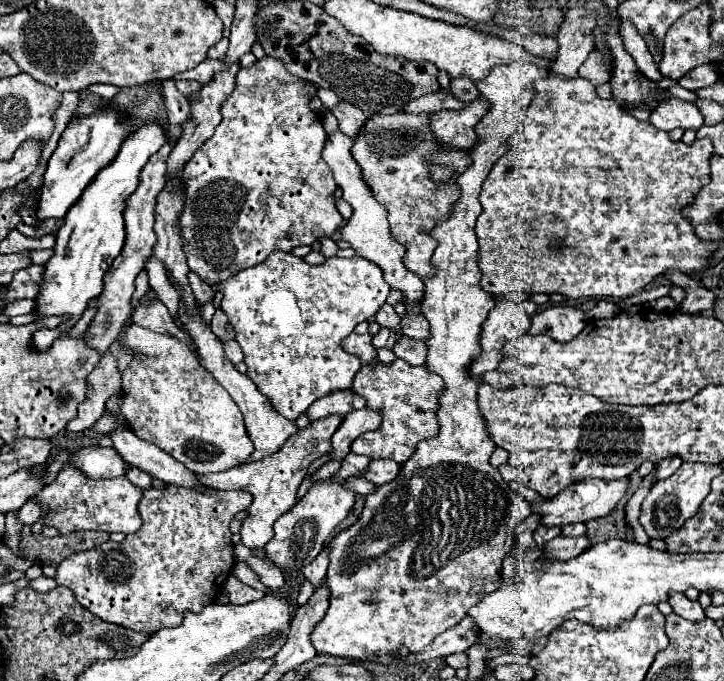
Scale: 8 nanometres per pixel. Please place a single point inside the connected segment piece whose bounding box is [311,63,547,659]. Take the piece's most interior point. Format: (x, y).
(449, 516)

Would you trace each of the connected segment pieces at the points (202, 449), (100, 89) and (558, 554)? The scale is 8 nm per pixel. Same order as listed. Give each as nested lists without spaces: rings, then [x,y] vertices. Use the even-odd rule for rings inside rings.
[[[129,325],[125,335],[115,339],[109,347],[111,353],[119,353],[121,349],[129,349],[131,355],[141,353],[145,359],[133,357],[129,367],[123,371],[123,401],[121,415],[125,417],[129,429],[143,441],[149,441],[169,453],[173,459],[183,463],[193,473],[217,473],[227,471],[241,465],[255,447],[251,447],[251,439],[247,437],[243,415],[235,401],[223,387],[219,387],[217,379],[199,362],[190,347],[169,334],[160,334],[151,329],[143,329],[139,325]]]
[[[95,85],[95,87],[89,87],[89,91],[95,91],[97,95],[101,95],[103,99],[113,99],[121,87],[113,87],[113,85]]]
[[[581,535],[581,537],[555,537],[551,539],[551,543],[545,545],[547,557],[549,559],[571,559],[579,553],[583,553],[589,547],[589,537]]]

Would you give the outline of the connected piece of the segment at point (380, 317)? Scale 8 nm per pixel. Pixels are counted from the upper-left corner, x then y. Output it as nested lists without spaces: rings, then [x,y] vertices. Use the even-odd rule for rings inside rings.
[[[385,303],[385,305],[379,309],[379,313],[375,315],[375,321],[377,321],[381,327],[387,327],[387,329],[391,329],[391,331],[397,331],[397,339],[403,337],[403,335],[401,335],[399,317],[397,317],[397,313],[395,313],[395,309],[393,309],[391,305]]]

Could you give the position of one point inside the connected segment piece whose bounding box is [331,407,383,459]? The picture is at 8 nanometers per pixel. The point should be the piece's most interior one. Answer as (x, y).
(360, 421)

